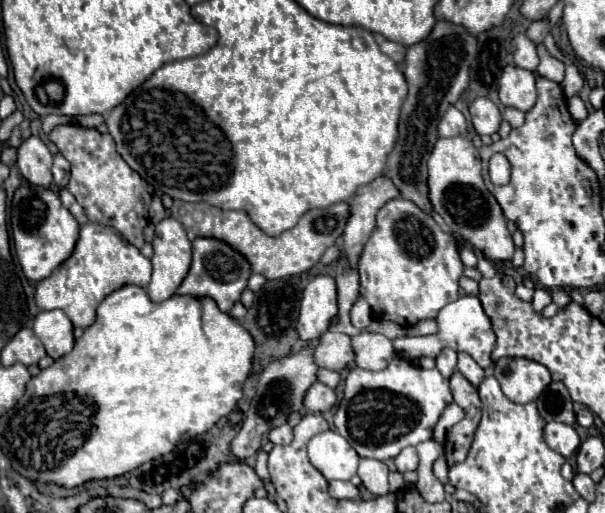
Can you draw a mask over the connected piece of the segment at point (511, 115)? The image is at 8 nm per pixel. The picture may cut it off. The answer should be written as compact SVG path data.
M506 108L504 110L504 120L508 120L512 128L518 128L520 124L524 124L524 112L518 110L518 108Z

